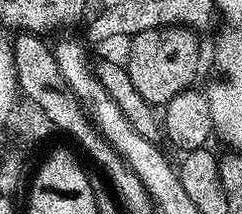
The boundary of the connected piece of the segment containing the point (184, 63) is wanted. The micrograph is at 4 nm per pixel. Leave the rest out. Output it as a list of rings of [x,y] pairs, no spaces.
[[[167,27],[140,31],[129,38],[130,50],[126,53],[124,64],[128,79],[149,105],[165,107],[180,91],[195,84],[194,76],[198,73],[198,37],[193,29],[185,27]]]

